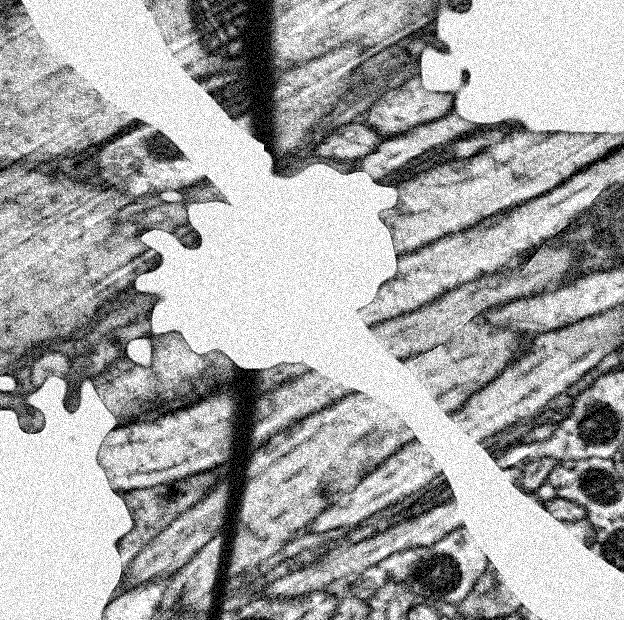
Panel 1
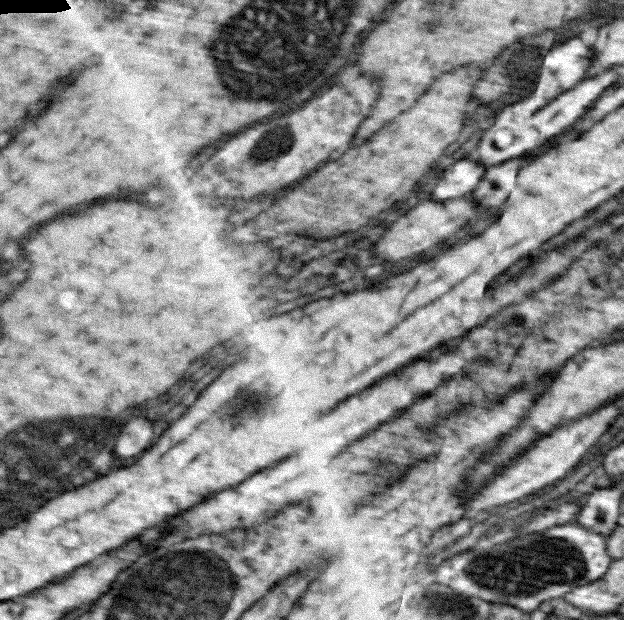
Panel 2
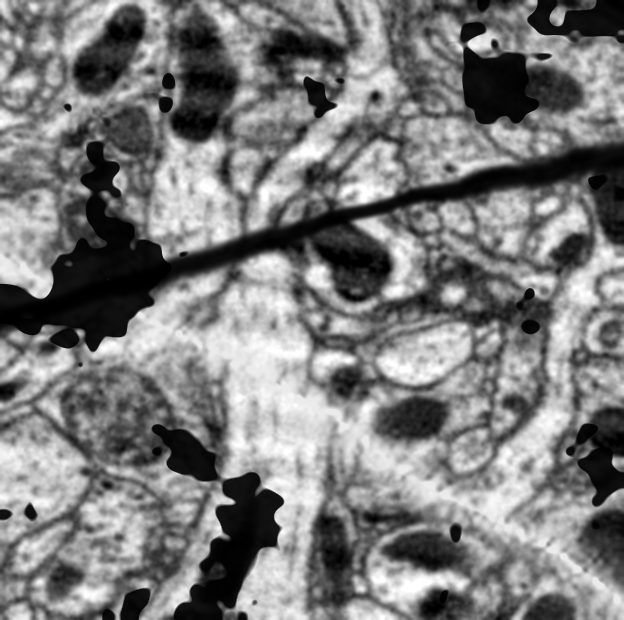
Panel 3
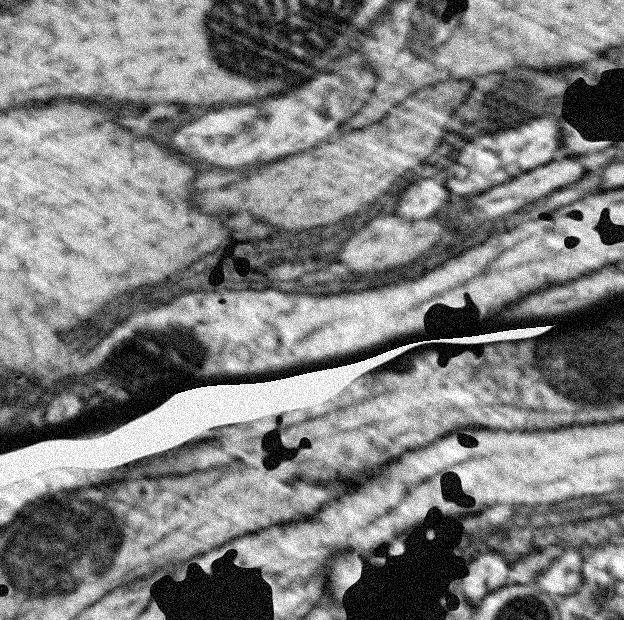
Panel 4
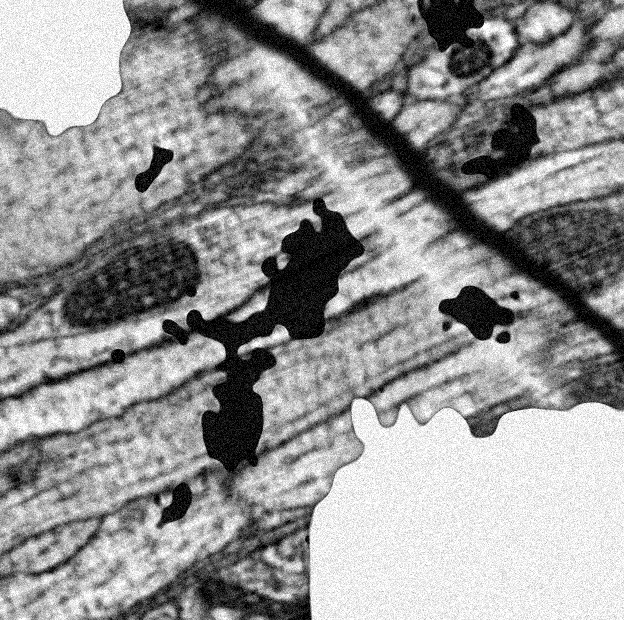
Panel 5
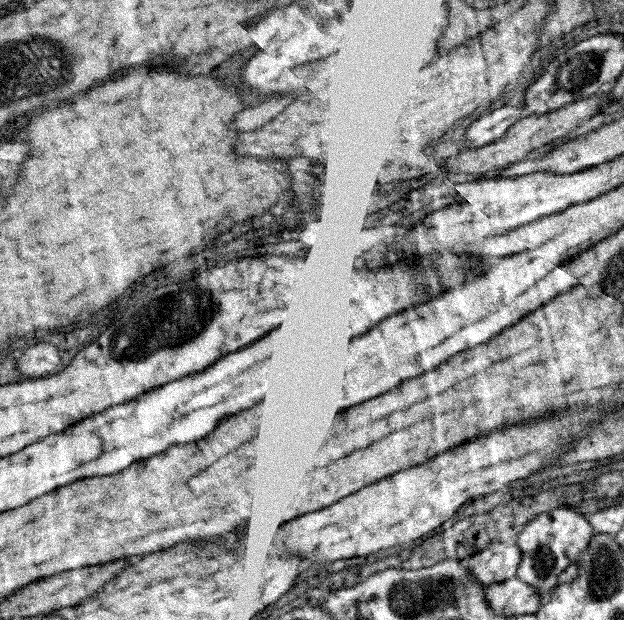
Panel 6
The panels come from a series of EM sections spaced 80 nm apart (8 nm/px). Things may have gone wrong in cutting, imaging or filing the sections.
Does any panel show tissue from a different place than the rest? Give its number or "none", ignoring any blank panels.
3

